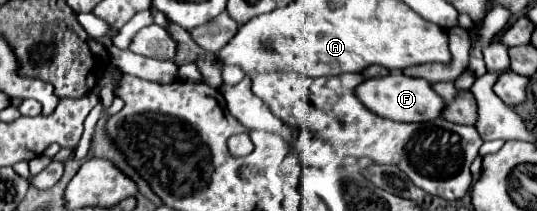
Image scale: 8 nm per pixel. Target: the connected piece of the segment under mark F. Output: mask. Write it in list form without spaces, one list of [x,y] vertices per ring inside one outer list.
[[[400,70],[391,72],[385,77],[365,79],[361,85],[355,87],[355,95],[359,95],[359,101],[363,101],[363,105],[367,109],[371,109],[379,117],[387,117],[393,121],[415,121],[415,123],[419,123],[419,121],[431,121],[431,119],[439,117],[445,103],[431,89],[431,85],[425,79],[407,77]]]

